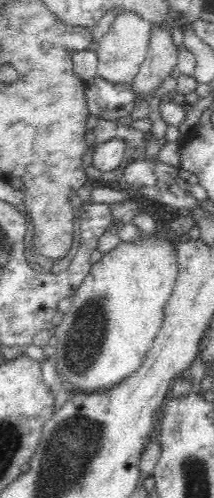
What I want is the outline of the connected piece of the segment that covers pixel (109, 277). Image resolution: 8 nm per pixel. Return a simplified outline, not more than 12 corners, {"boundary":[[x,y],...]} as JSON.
{"boundary":[[170,232],[92,266],[50,352],[73,393],[142,366],[179,270]]}

